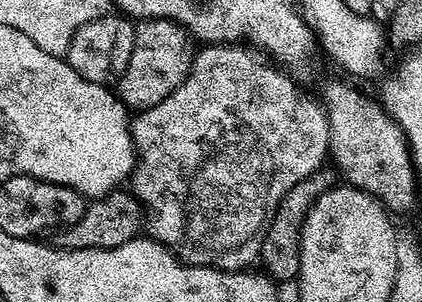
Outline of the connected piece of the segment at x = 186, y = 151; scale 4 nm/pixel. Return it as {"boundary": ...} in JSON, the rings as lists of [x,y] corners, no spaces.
{"boundary":[[[230,43],[204,45],[195,52],[186,81],[182,81],[182,85],[178,85],[178,89],[174,89],[170,97],[166,97],[150,109],[139,112],[131,120],[132,144],[136,146],[137,161],[130,176],[130,190],[140,200],[146,212],[147,234],[158,240],[163,247],[169,247],[176,254],[176,258],[184,263],[198,267],[217,267],[219,271],[243,271],[251,268],[260,258],[266,229],[282,197],[286,197],[286,193],[290,193],[290,189],[294,189],[298,181],[310,177],[310,173],[325,166],[329,158],[328,115],[323,109],[321,100],[311,99],[284,71],[287,70],[273,65],[259,50],[249,49],[244,45]]]}

